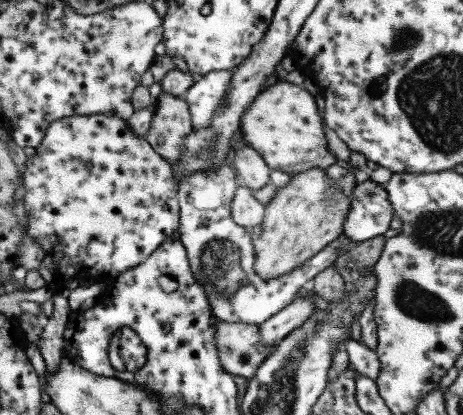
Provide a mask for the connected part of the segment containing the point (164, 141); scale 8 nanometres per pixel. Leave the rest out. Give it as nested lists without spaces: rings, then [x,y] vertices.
[[[161,92],[153,101],[155,113],[144,139],[163,160],[175,163],[183,148],[183,138],[192,130],[183,96]]]

